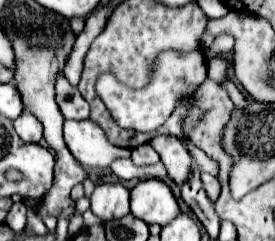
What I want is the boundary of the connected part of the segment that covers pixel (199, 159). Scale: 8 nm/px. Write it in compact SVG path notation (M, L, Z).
M187 139L185 143L194 163L200 168L203 172L208 172L213 176L217 177L219 172L219 167L216 162L211 160L202 150L197 148L190 140Z

